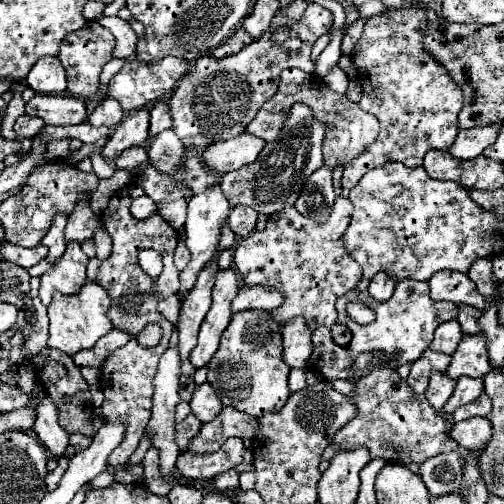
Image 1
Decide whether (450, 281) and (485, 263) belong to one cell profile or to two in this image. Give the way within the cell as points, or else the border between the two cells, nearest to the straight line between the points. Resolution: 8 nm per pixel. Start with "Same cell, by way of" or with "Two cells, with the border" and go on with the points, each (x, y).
Two cells, with the border (468, 273), (468, 276), (472, 279), (472, 282), (476, 284), (478, 292), (481, 292), (482, 296), (484, 296), (484, 298), (488, 300)

